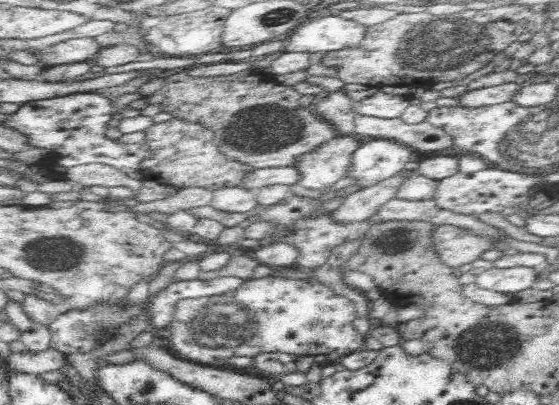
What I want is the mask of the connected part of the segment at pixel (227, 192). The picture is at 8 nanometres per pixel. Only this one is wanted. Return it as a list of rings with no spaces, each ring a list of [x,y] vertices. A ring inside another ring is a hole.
[[[225,186],[212,191],[210,206],[219,211],[245,213],[253,210],[255,205],[258,203],[253,191],[242,186]]]

